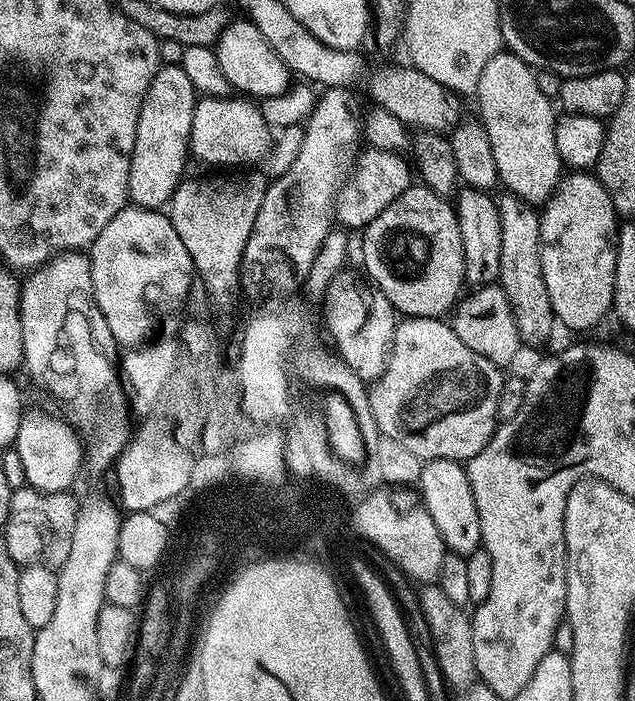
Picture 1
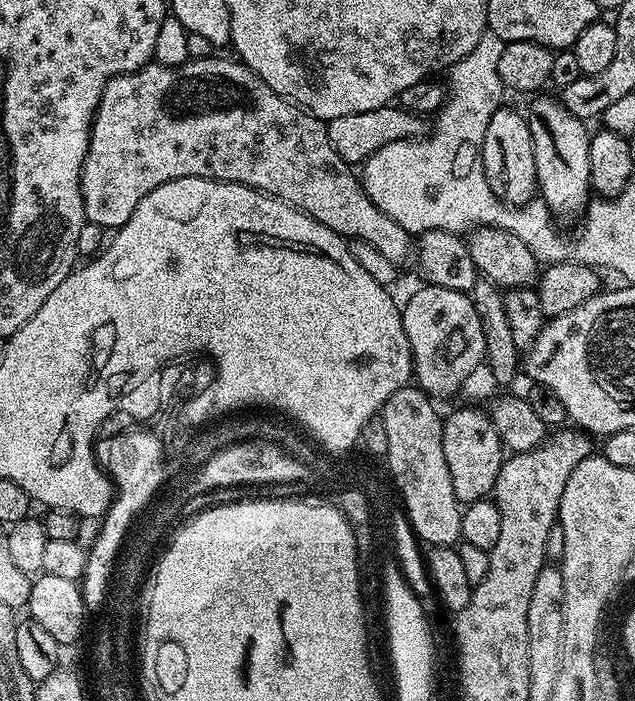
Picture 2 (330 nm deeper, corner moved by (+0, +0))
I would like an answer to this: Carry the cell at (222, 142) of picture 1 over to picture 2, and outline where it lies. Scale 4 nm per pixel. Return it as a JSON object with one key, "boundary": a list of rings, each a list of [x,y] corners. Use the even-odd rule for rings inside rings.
{"boundary":[[[189,59],[187,64],[183,64],[177,69],[150,62],[145,68],[139,68],[137,72],[127,72],[121,76],[113,76],[109,80],[107,86],[102,90],[100,101],[96,107],[96,114],[92,118],[92,129],[88,135],[86,158],[80,171],[80,193],[82,194],[84,215],[87,223],[96,224],[101,230],[108,230],[108,228],[118,230],[127,222],[130,214],[134,214],[138,202],[142,202],[142,198],[146,194],[150,194],[150,190],[154,190],[171,180],[197,176],[198,178],[218,180],[226,184],[241,184],[247,188],[258,190],[264,193],[265,196],[272,196],[275,200],[281,200],[284,204],[290,205],[291,208],[296,208],[299,212],[306,213],[310,218],[322,222],[322,226],[334,230],[339,236],[370,245],[370,247],[382,254],[383,258],[386,258],[388,262],[395,266],[401,266],[407,260],[411,261],[414,256],[413,233],[402,230],[402,226],[395,224],[389,216],[382,214],[382,210],[378,210],[378,206],[374,206],[374,202],[366,194],[363,183],[358,179],[357,173],[356,176],[352,173],[355,172],[353,165],[347,164],[334,150],[334,146],[330,146],[327,123],[319,120],[317,116],[311,116],[309,112],[305,112],[303,108],[293,104],[292,101],[285,100],[283,96],[278,95],[274,90],[270,90],[270,86],[266,86],[262,82],[262,78],[255,76],[246,65],[240,63],[239,59],[216,59]]]}

